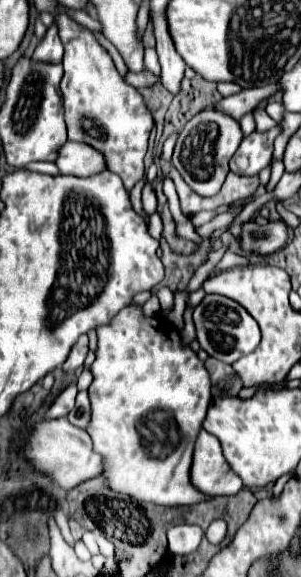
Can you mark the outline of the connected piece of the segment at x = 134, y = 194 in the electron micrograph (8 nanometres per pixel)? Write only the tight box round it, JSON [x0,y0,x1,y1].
[129,179,150,224]

